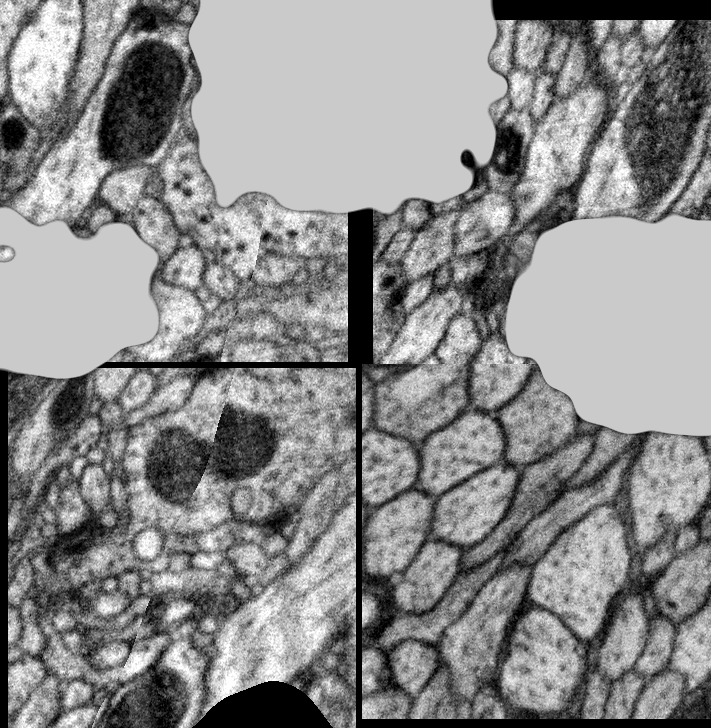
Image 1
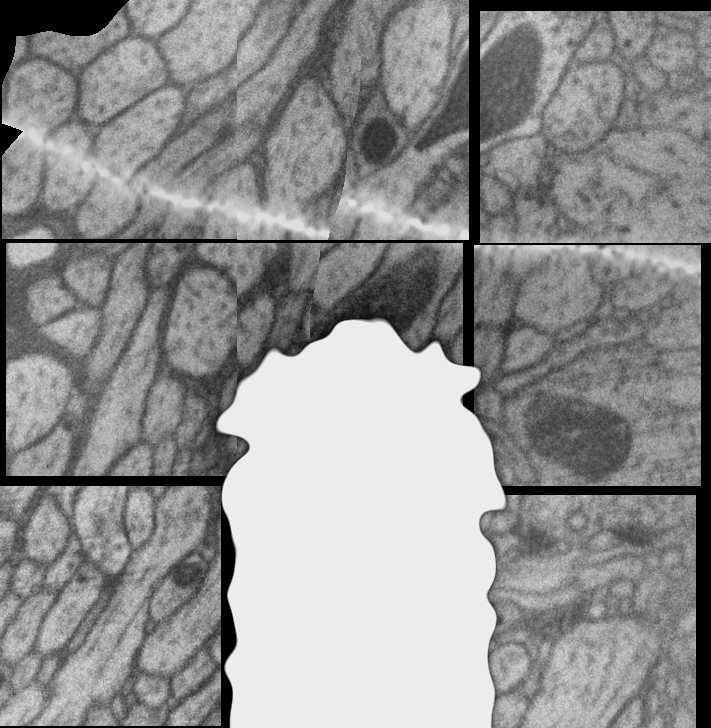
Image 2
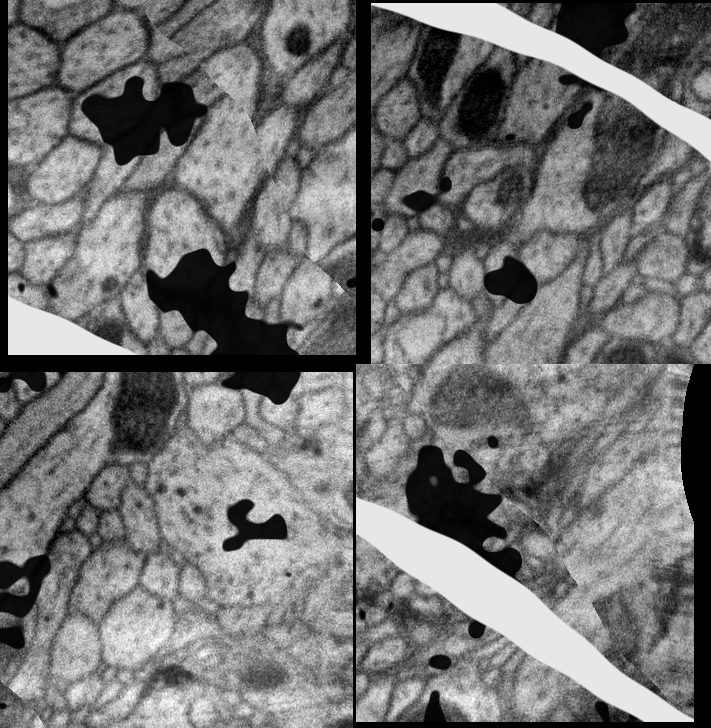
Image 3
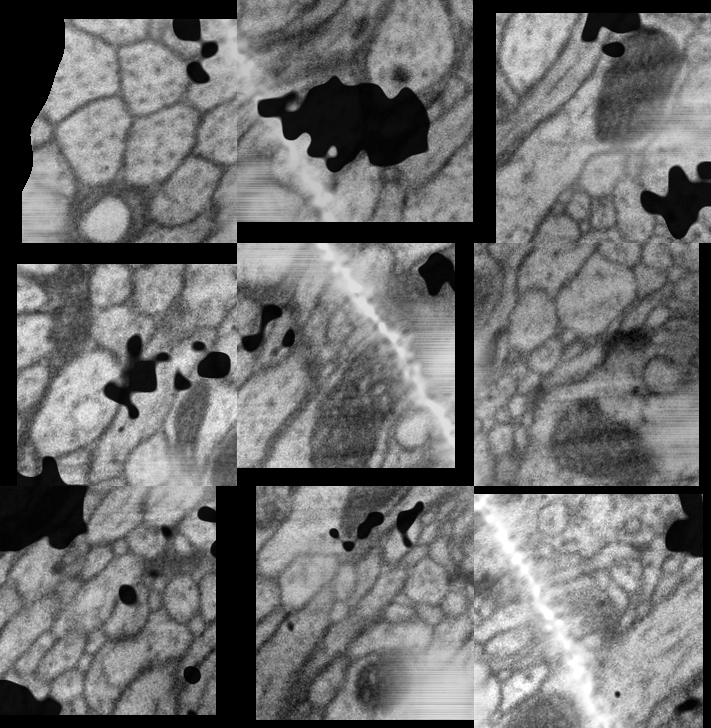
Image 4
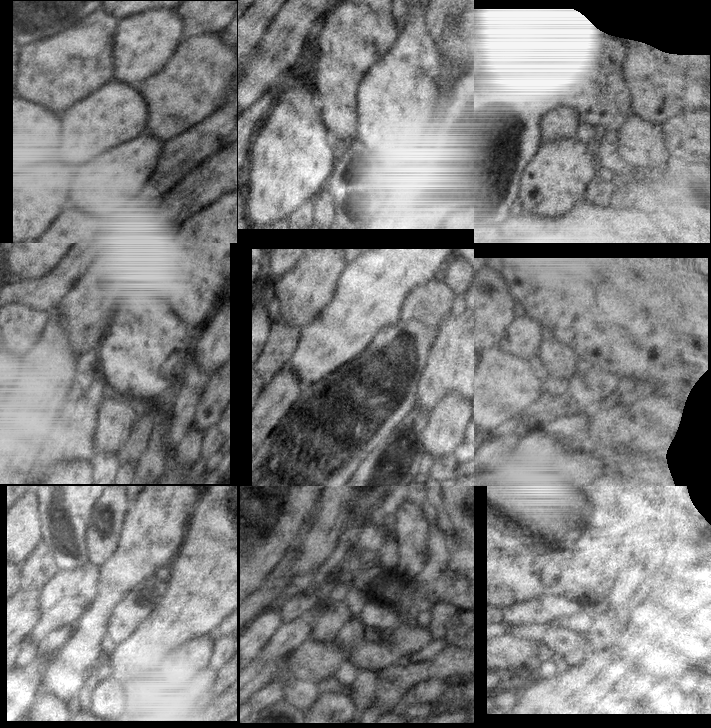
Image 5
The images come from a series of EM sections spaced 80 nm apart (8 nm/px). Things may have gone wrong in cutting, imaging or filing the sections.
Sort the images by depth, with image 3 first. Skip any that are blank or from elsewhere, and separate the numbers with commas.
3, 4, 1, 5, 2

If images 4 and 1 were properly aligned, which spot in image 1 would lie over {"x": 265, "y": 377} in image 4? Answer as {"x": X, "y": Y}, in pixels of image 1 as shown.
{"x": 570, "y": 91}

